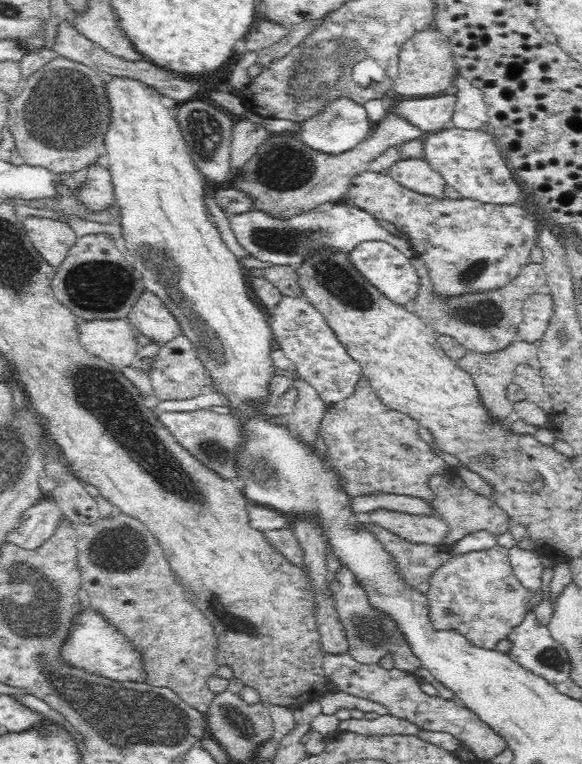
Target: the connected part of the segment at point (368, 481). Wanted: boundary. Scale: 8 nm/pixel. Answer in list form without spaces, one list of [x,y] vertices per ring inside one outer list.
[[[364,375],[348,398],[325,405],[318,426],[332,464],[344,477],[342,487],[352,498],[376,492],[417,496],[424,500],[434,498],[434,491],[428,488],[429,478],[414,466],[417,461],[414,438],[418,438],[414,422],[406,414],[378,401]]]

